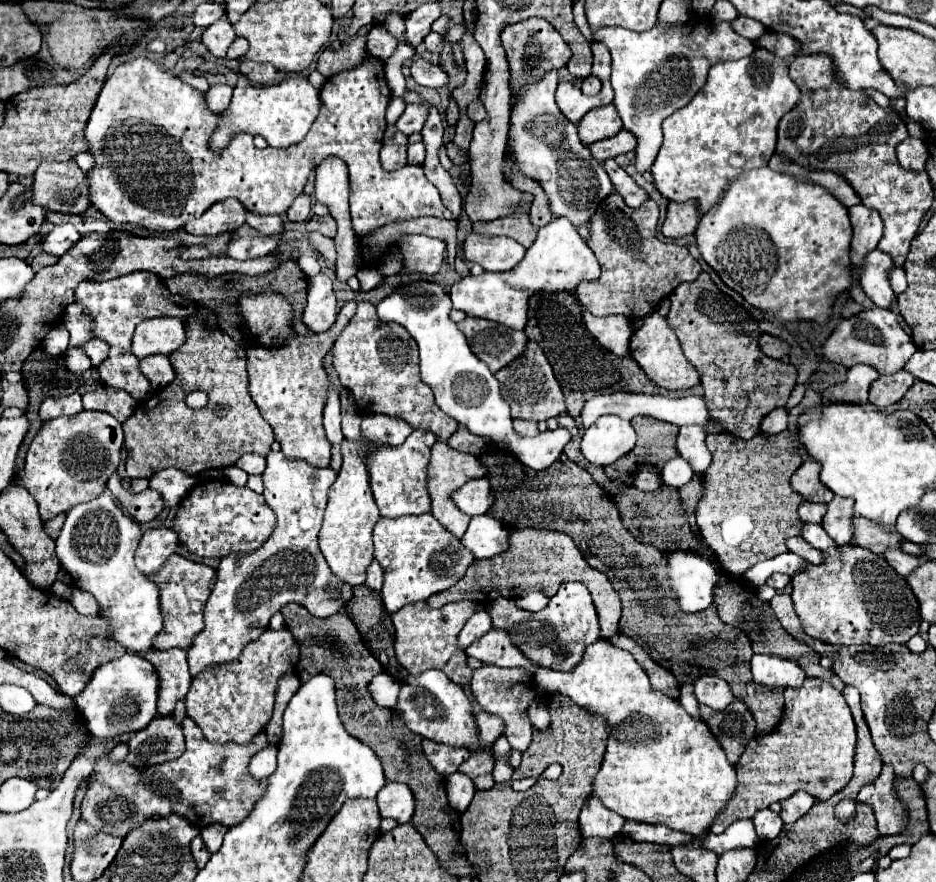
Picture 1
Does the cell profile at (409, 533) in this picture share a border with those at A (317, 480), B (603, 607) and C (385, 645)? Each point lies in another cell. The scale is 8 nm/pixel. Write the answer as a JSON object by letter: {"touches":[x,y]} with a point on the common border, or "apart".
{"A":"apart","B":{"touches":[455,583]},"C":{"touches":[383,603]}}

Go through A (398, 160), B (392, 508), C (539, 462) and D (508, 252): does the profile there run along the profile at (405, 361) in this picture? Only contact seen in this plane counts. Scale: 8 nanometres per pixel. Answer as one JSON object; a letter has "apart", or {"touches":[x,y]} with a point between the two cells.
{"A":"apart","B":{"touches":[427,430]},"C":{"touches":[418,364]},"D":"apart"}

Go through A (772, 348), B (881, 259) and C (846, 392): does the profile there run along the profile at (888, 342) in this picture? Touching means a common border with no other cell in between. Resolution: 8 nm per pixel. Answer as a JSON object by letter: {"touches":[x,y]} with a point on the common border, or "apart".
{"A":"apart","B":{"touches":[883,308]},"C":{"touches":[868,365]}}

